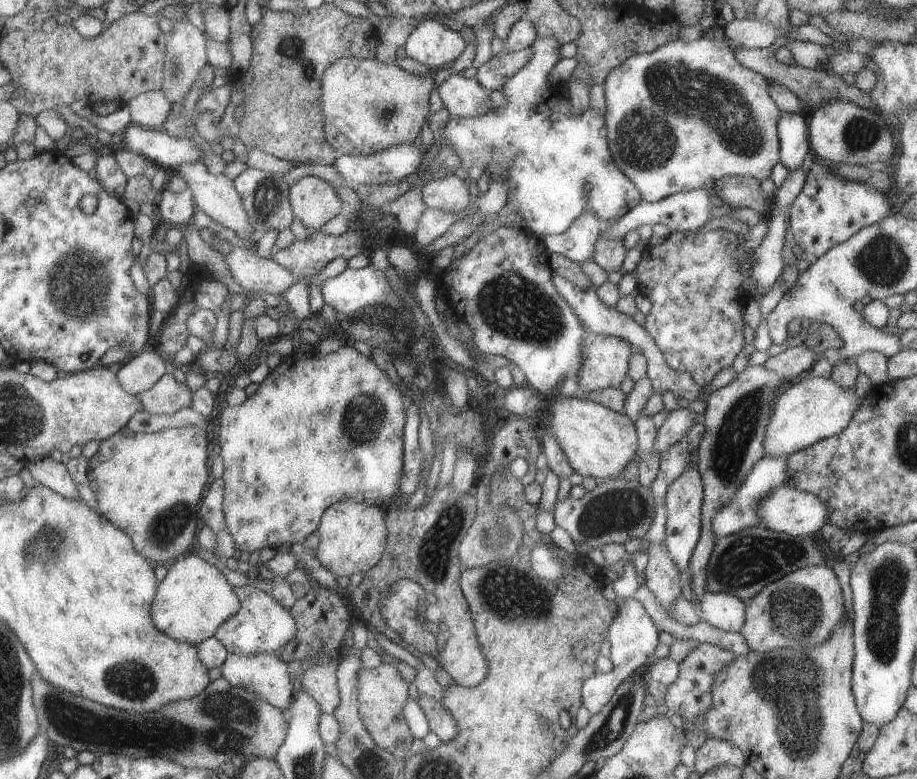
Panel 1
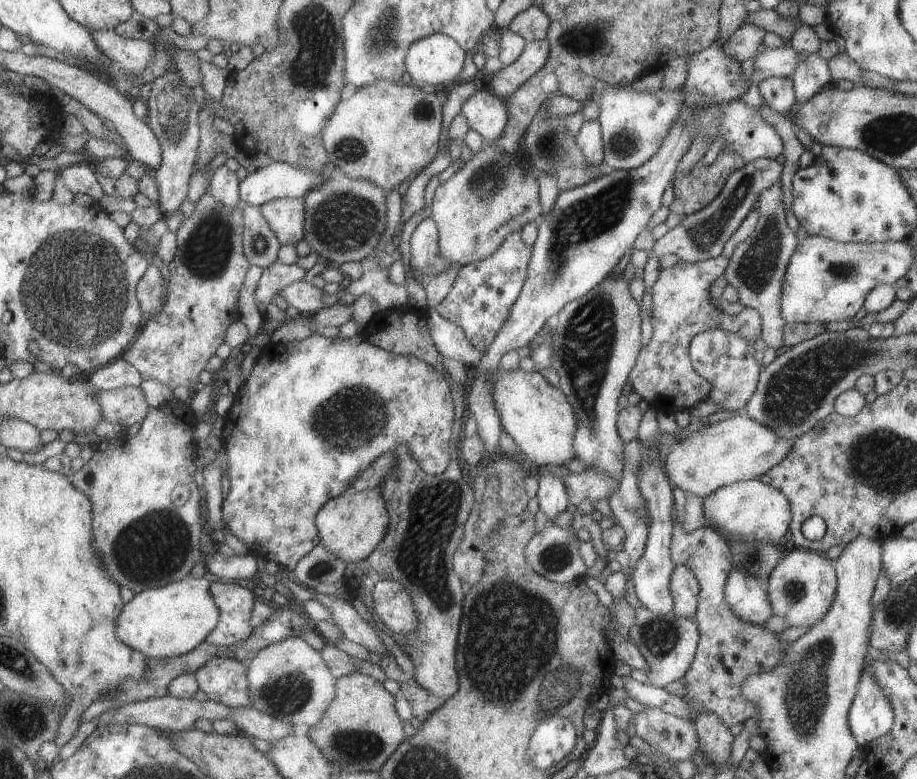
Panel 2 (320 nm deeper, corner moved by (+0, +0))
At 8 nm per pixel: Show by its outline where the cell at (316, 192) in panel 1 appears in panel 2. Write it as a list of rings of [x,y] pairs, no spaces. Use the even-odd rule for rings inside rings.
[[[283,197],[259,205],[259,212],[267,220],[279,245],[294,245],[303,239],[305,212],[302,198]]]

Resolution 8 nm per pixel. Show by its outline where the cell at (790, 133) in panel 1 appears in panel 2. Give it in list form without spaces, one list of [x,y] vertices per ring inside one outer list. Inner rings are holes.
[[[770,77],[761,80],[757,88],[763,102],[775,110],[779,116],[786,117],[795,105],[793,86],[790,78]]]

